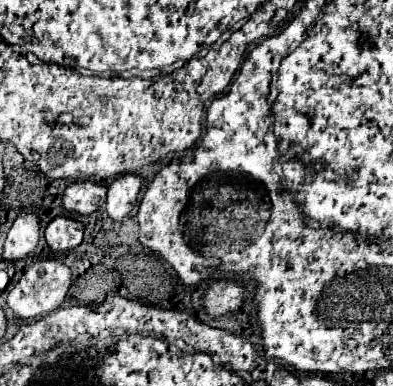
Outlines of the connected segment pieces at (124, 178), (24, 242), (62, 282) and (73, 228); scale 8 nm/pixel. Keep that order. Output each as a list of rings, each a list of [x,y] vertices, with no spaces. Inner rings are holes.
[[[122,174],[108,186],[108,202],[106,210],[110,218],[122,220],[136,206],[138,194],[142,188],[142,178],[138,174]]]
[[[22,212],[14,220],[12,228],[8,230],[8,238],[4,244],[4,260],[16,262],[32,254],[40,240],[40,220],[36,212]]]
[[[40,260],[36,264],[32,264],[28,268],[28,272],[24,272],[24,276],[12,288],[12,292],[8,294],[8,306],[20,318],[36,318],[36,316],[48,314],[64,302],[64,298],[70,290],[70,284],[72,284],[72,270],[64,262],[60,262],[60,260]]]
[[[56,216],[44,230],[44,238],[54,252],[74,250],[82,242],[84,224],[70,216]]]

